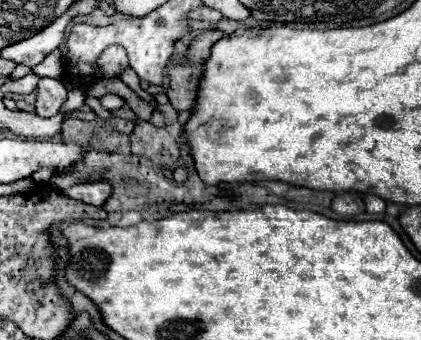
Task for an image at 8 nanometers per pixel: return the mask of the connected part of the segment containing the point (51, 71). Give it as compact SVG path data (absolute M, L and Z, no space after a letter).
M56 49L52 55L48 55L40 65L36 65L36 69L32 69L32 73L34 75L38 75L38 77L56 77L56 79L60 79L62 77L62 65L60 65L60 51Z

